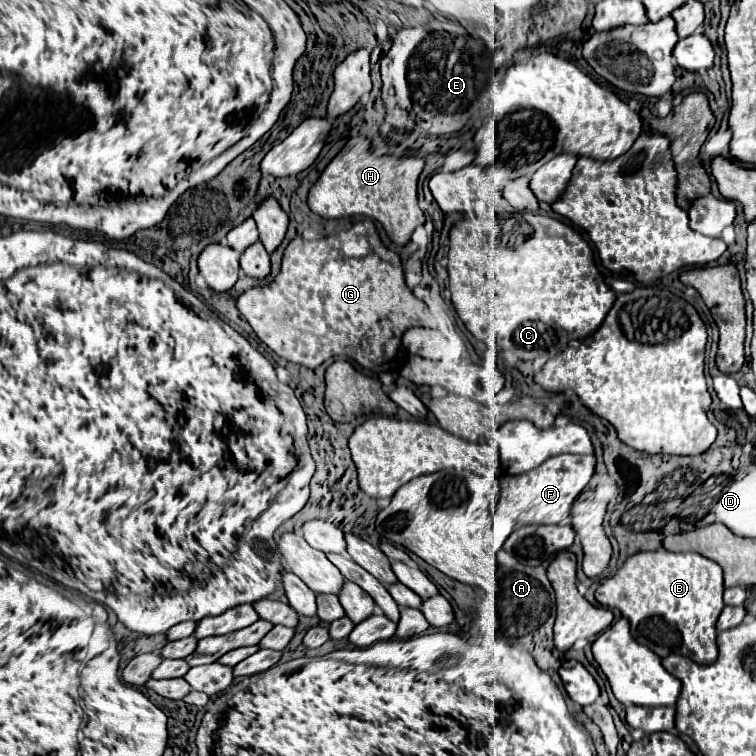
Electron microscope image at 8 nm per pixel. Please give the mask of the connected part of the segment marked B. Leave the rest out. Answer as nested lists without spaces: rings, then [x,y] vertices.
[[[661,548],[630,556],[612,578],[600,584],[596,600],[618,608],[630,620],[636,642],[660,658],[682,654],[698,664],[712,664],[718,656],[716,620],[724,608],[722,592],[722,568],[716,562],[696,552],[674,554]]]

